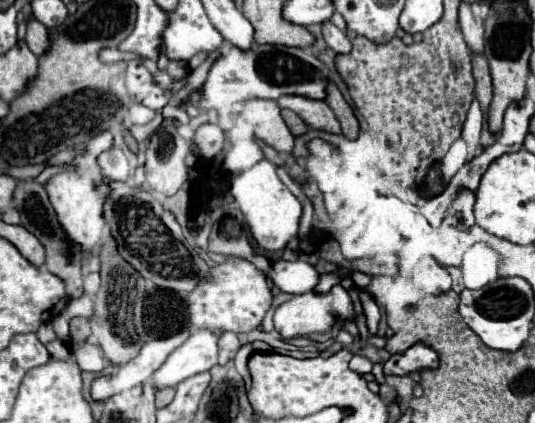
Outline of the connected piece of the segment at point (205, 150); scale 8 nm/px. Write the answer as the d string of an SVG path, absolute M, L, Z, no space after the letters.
M202 124L198 130L196 130L196 136L194 136L194 142L198 146L198 152L200 156L204 158L214 158L220 150L222 150L222 144L224 144L224 132L218 124Z

